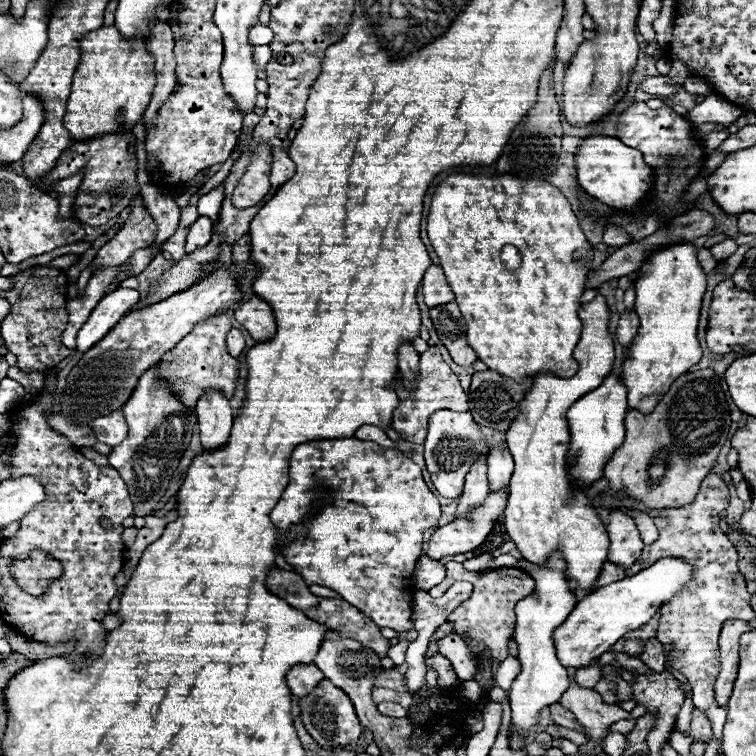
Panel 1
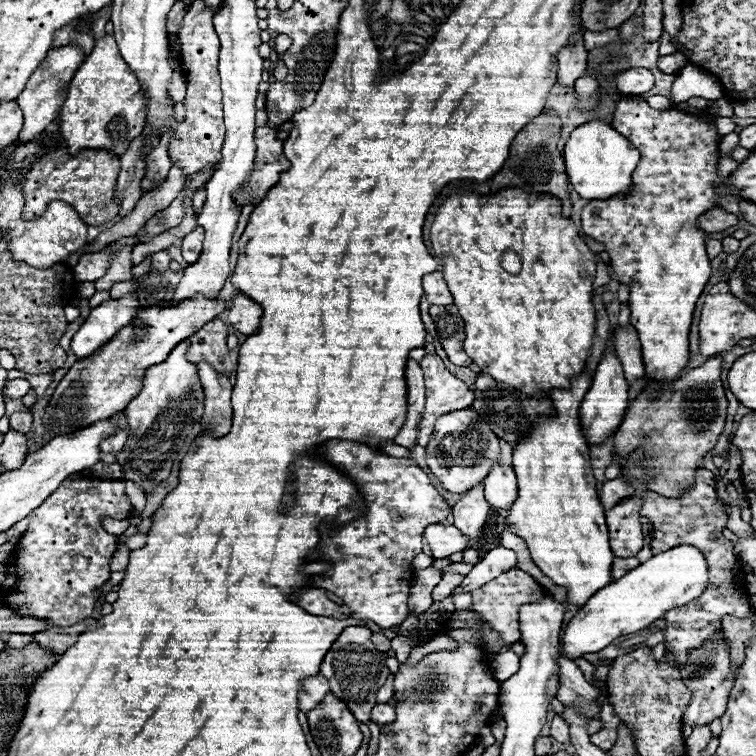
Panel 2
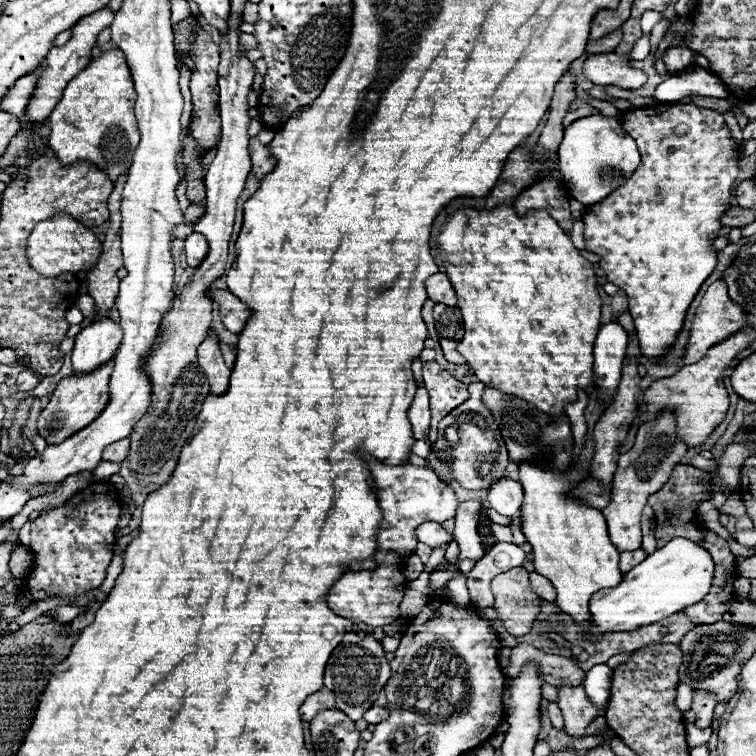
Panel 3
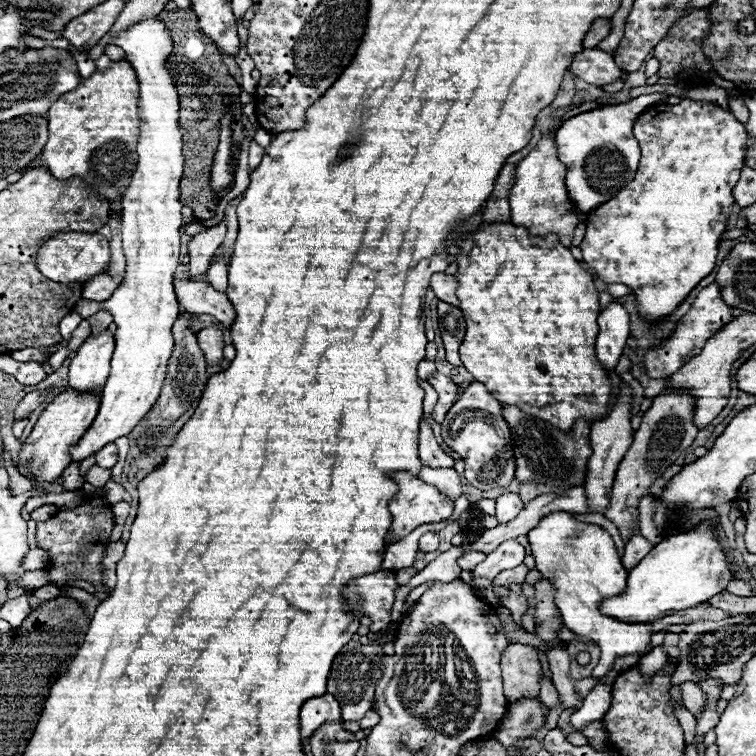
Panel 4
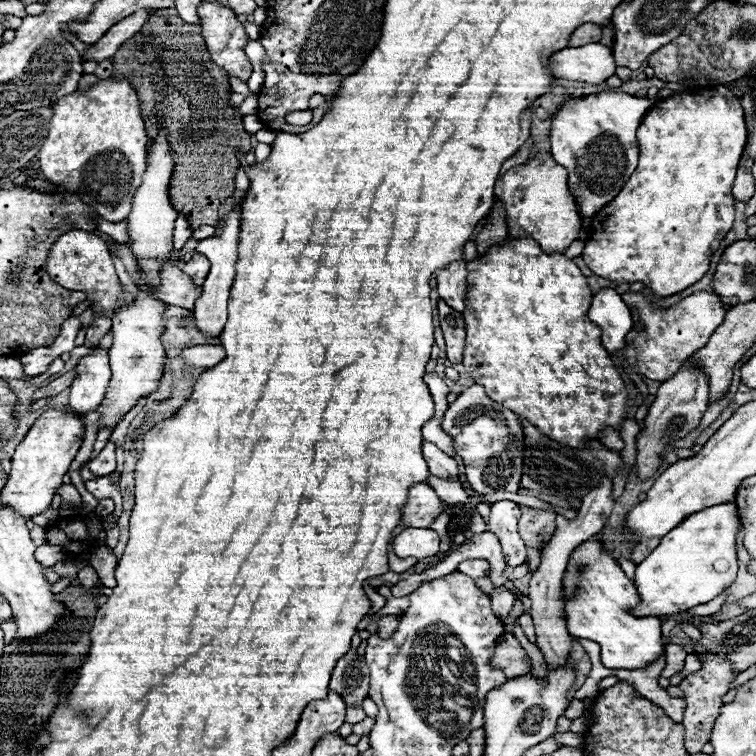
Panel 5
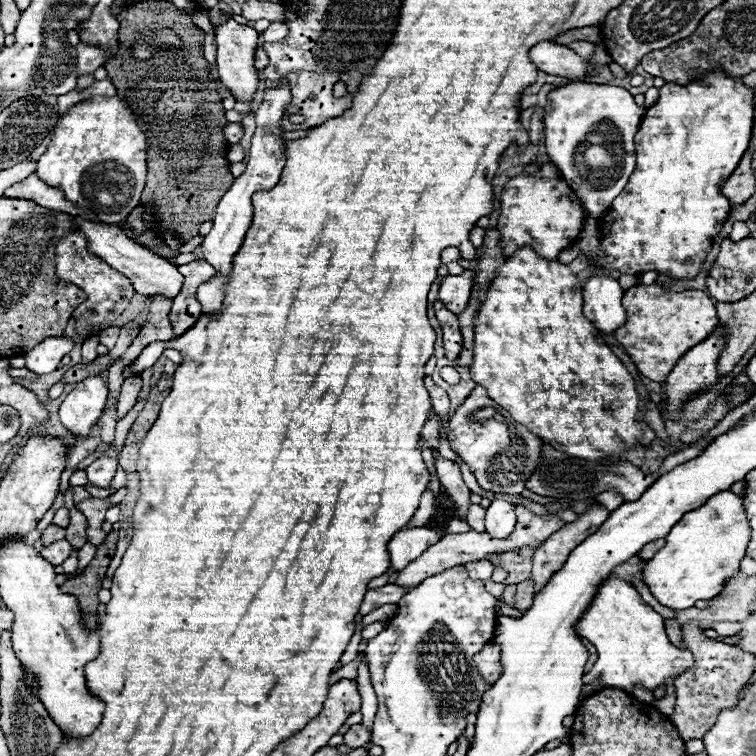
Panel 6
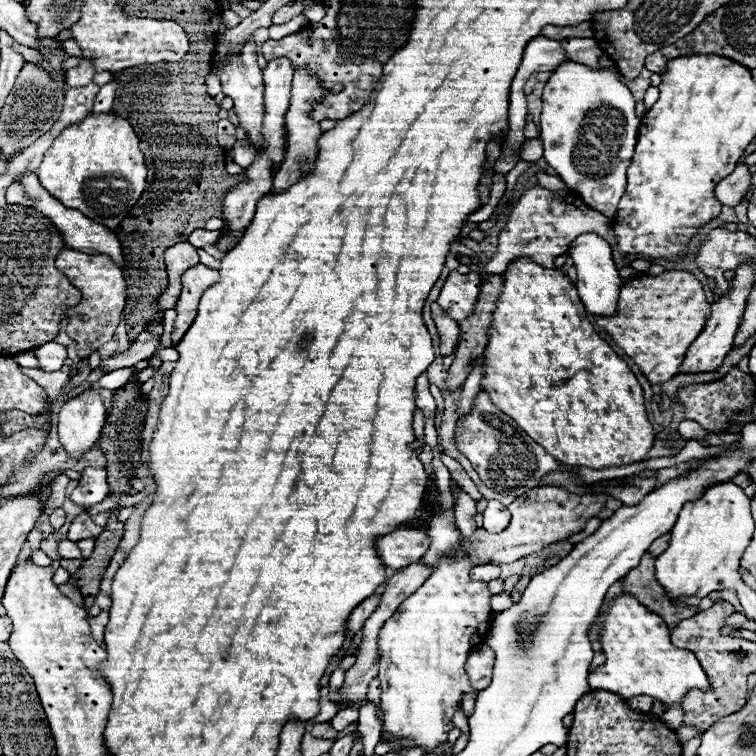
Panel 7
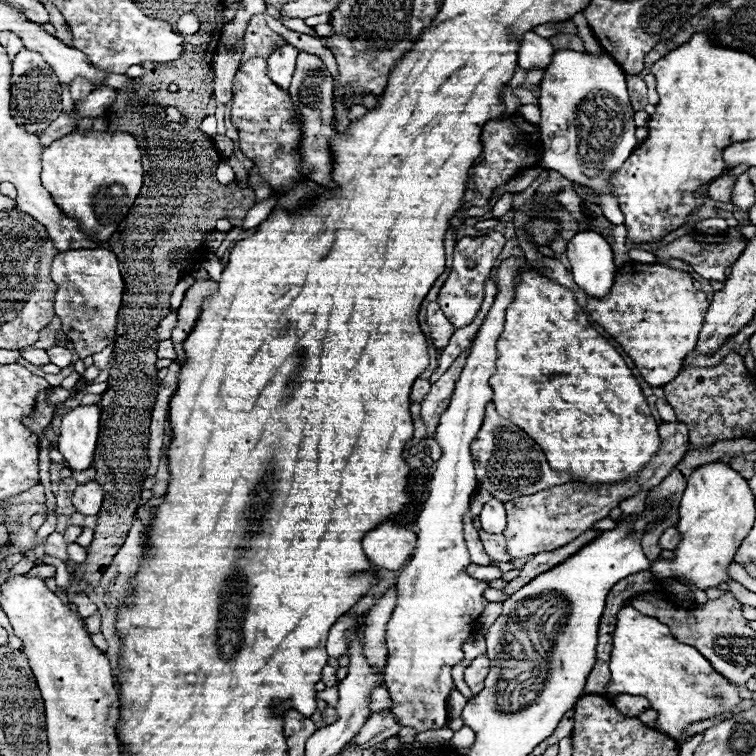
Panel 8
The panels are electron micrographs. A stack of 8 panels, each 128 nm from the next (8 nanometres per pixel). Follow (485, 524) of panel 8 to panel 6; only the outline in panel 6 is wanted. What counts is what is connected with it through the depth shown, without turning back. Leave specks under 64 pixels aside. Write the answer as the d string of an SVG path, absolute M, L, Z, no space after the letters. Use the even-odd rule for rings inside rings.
M494 500L486 512L486 532L494 538L506 540L516 526L514 504L506 500Z

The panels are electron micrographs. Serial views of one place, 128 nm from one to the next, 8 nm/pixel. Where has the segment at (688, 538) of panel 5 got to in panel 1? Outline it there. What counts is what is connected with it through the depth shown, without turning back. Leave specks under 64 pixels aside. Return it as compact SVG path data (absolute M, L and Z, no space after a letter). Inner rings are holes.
M664 558L650 568L640 570L636 576L596 588L576 604L568 620L560 624L552 636L560 664L576 670L588 668L592 660L608 652L610 646L614 646L626 632L646 624L664 600L670 600L680 588L684 588L684 584L688 584L688 580L692 580L692 566L686 560Z

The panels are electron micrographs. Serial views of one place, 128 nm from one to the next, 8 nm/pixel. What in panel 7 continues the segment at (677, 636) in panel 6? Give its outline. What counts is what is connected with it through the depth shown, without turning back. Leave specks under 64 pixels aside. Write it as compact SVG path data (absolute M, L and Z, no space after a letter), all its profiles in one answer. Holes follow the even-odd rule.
M648 554L642 556L640 564L626 574L624 592L634 594L644 606L658 612L664 618L664 622L670 628L674 628L680 620L690 618L696 612L684 606L678 606L666 598L664 588L654 580L654 560L656 560L654 556L648 556Z

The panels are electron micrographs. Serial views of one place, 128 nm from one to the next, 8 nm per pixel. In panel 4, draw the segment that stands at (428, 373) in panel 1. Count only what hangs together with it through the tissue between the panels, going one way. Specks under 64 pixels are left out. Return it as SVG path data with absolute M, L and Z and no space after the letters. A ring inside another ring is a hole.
M434 372L428 376L428 382L434 386L434 390L438 392L438 402L434 406L434 412L432 412L432 418L442 424L446 412L452 408L452 404L460 398L460 390L458 390L458 384L454 384L446 374L440 374L440 372Z

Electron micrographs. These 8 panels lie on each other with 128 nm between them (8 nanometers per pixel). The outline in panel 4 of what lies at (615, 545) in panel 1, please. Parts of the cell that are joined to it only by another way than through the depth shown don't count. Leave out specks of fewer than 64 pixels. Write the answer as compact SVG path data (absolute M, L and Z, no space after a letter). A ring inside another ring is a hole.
M686 392L660 394L654 398L650 410L642 418L640 428L634 432L634 444L630 446L630 450L626 452L624 460L618 466L610 494L610 506L604 510L604 516L616 524L624 544L634 536L634 522L638 518L640 500L650 494L650 486L660 478L660 474L666 472L666 468L670 468L676 462L680 452L686 452L686 448L694 442L698 428L692 424L692 412L694 400L690 394Z

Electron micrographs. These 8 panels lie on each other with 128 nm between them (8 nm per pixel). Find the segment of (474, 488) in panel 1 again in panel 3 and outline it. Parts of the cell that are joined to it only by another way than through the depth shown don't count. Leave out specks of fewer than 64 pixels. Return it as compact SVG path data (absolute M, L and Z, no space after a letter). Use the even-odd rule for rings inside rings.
M466 500L456 510L456 526L454 526L454 540L460 546L460 558L480 560L484 556L482 550L482 537L478 536L478 520L480 520L482 502Z

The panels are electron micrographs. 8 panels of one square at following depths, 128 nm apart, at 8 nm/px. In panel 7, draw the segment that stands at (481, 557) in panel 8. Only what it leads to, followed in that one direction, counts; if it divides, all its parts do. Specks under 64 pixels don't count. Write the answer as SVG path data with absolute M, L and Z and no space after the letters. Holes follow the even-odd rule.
M458 490L454 496L456 504L454 504L454 516L456 516L456 526L464 536L472 536L472 532L476 530L474 524L474 514L476 514L476 500L472 500L466 492Z

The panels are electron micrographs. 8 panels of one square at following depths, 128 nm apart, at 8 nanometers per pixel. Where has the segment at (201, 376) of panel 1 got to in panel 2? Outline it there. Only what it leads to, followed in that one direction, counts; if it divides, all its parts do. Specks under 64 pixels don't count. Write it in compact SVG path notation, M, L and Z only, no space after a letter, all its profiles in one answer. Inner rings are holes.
M216 318L188 338L190 346L186 350L186 358L196 368L200 362L208 362L216 372L230 376L232 364L230 364L230 350L226 346L226 338L228 338L228 326L226 322Z

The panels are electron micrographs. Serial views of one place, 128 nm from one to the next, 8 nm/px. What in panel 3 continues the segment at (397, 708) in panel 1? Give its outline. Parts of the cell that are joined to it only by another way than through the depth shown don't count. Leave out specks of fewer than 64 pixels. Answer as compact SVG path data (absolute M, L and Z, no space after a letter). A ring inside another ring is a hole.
M372 706L366 714L364 714L364 720L368 724L380 724L382 720L388 718L388 708L382 708L382 706Z

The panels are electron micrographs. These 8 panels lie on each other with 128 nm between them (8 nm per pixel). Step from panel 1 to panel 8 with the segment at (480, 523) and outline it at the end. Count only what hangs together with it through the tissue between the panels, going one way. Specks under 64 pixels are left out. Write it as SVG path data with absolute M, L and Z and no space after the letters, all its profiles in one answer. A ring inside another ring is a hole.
M380 524L364 536L362 546L376 568L400 570L416 550L416 534L406 528Z

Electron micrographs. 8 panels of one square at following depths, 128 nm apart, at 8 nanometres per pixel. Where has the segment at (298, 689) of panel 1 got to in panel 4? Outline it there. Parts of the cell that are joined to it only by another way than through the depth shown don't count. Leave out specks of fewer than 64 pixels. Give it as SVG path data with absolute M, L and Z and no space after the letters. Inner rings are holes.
M332 694L306 700L300 710L300 734L302 738L310 738L316 728L334 720L340 720L340 704Z

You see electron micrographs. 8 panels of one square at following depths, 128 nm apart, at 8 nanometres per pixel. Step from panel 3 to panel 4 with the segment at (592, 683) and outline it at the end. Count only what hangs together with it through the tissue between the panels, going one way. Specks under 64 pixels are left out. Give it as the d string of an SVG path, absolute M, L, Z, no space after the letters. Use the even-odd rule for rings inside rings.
M550 512L528 532L528 542L532 546L532 556L536 558L536 570L552 580L556 588L554 602L564 626L574 634L592 638L602 650L602 658L592 670L592 678L602 680L612 670L614 658L646 650L652 636L650 624L620 624L618 620L604 618L598 610L598 604L604 598L624 592L628 578L628 570L620 564L616 544L602 526L578 522L570 512ZM600 682L586 696L582 708L570 716L570 722L574 728L582 728L584 724L588 724L592 720L602 720L604 714L608 712L608 708L610 708L610 686Z

